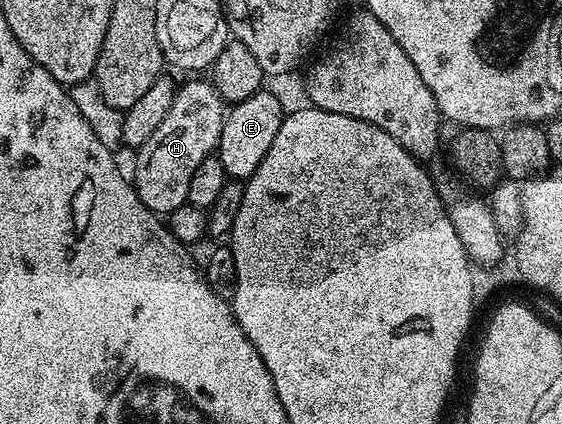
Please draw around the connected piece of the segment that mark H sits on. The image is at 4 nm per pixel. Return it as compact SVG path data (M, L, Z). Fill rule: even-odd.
M208 80L189 81L174 92L167 119L163 119L163 123L155 127L155 135L136 150L137 162L131 172L133 188L152 213L168 215L186 204L191 175L195 167L216 150L226 112L226 102L221 100L217 88Z

